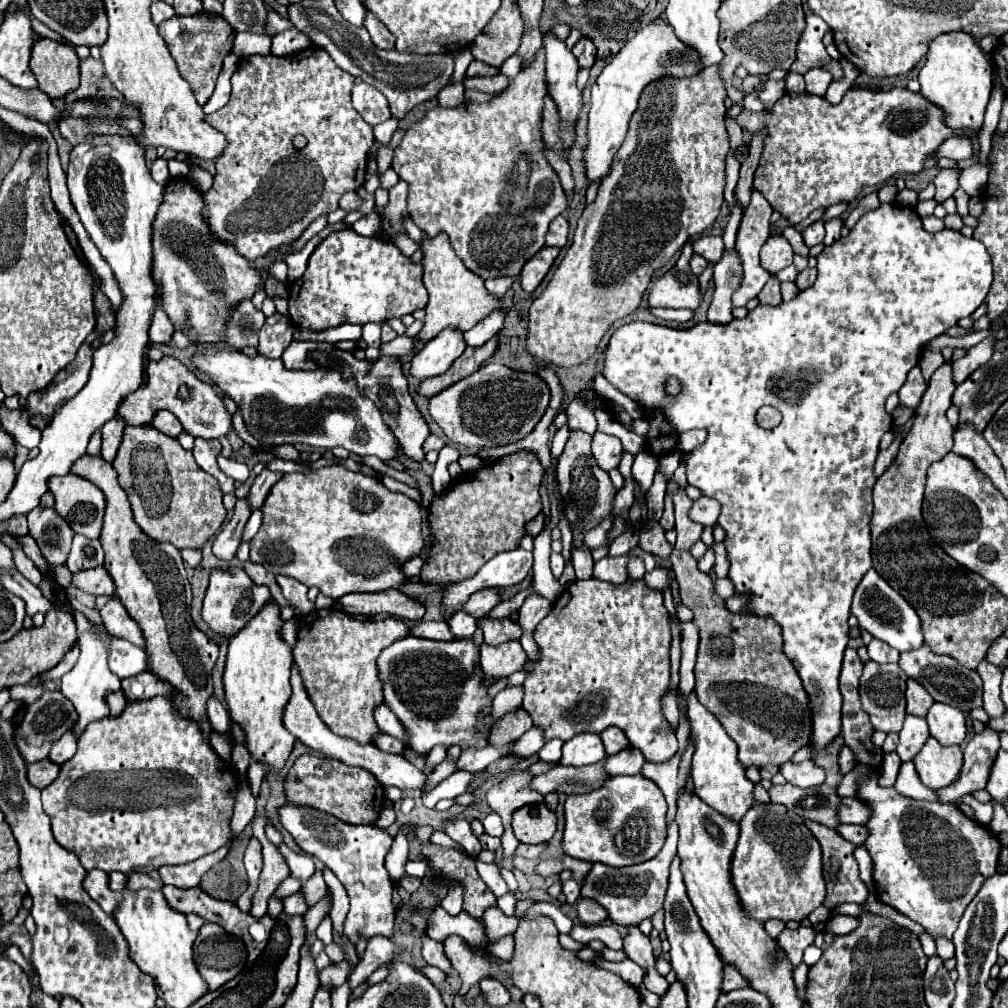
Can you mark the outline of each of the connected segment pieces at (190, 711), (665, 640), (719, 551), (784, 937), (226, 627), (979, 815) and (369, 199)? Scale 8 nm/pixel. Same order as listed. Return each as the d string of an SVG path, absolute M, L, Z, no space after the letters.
M85 454L83 458L79 458L79 462L75 462L75 466L71 468L71 472L79 474L81 478L87 478L89 482L93 482L95 486L99 486L107 498L107 510L105 510L105 524L101 530L101 544L105 550L105 568L111 574L113 582L115 582L115 596L119 596L119 600L125 604L129 616L137 622L139 630L143 632L145 638L145 652L147 652L147 668L149 672L153 672L157 678L169 682L173 686L173 694L171 700L175 702L175 710L181 718L189 718L193 722L197 722L205 742L209 744L211 738L211 722L207 718L207 700L213 696L213 680L211 680L211 670L217 662L219 656L219 646L205 634L201 632L195 622L191 620L191 602L193 602L193 594L191 594L191 584L187 580L187 572L185 572L185 564L181 560L179 550L173 544L157 544L153 542L133 520L133 512L127 500L125 490L119 486L117 482L117 474L113 470L113 466L109 462L105 462L101 456L89 456Z
M589 578L589 580L575 580L571 582L565 592L555 600L551 612L539 622L539 626L535 628L533 632L533 638L539 646L539 660L533 662L527 658L523 670L527 672L527 678L523 682L523 710L533 718L533 726L541 728L543 730L543 738L545 742L553 740L553 738L559 738L563 742L571 740L575 734L581 734L581 732L593 732L593 734L601 734L605 728L609 726L617 726L625 732L627 740L629 740L629 746L631 748L637 748L649 762L667 762L671 760L677 750L679 750L679 744L677 744L677 738L675 734L671 734L667 730L667 720L661 712L661 696L665 694L667 686L669 686L669 668L671 668L671 662L669 662L669 646L671 646L671 630L669 630L669 612L667 608L663 606L663 594L661 590L653 590L645 584L645 580L629 580L625 584L619 584L619 586L613 586L609 582L601 582L597 578Z
M713 544L711 550L715 552L715 566L713 566L713 572L717 578L727 578L727 570L729 570L729 562L727 562L727 552L725 552L725 546L723 544Z
M785 928L777 936L779 946L789 954L789 960L791 960L793 966L797 966L803 960L803 950L807 946L811 946L813 940L815 940L815 930L813 928L797 928L797 930Z
M229 568L229 570L213 570L211 572L211 582L203 600L203 620L209 624L209 628L217 634L223 636L233 636L237 634L259 610L271 602L271 594L265 586L255 586L251 578L247 578L245 570L239 568Z
M967 794L967 796L959 798L957 806L961 806L961 804L967 804L967 806L971 806L971 808L973 808L973 812L975 812L975 818L977 818L981 824L989 824L989 820L993 818L993 806L991 806L989 802L987 802L987 804L981 804L981 802L977 802L977 800L973 798L973 794Z
M361 186L361 188L357 190L357 194L359 194L359 198L363 200L357 212L361 212L361 214L371 214L371 212L375 210L375 196L369 194L369 192L365 190L365 186Z

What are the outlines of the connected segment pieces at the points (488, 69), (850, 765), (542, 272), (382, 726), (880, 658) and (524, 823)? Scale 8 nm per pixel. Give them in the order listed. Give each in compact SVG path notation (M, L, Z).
M473 60L465 72L465 78L471 78L471 76L495 76L499 70L495 66L489 66L485 62L479 62L479 60Z
M843 746L841 752L839 752L839 768L841 768L843 774L847 774L847 772L851 772L855 768L855 756L847 746Z
M555 248L539 250L539 254L535 254L535 258L531 258L531 262L527 262L527 266L523 266L523 270L521 270L521 276L519 276L521 288L531 294L541 284L541 280L547 276L547 272L557 256L559 256L559 250L555 250Z
M377 704L377 706L375 706L373 718L375 718L375 724L379 726L379 730L381 730L383 734L389 734L389 736L399 738L399 740L405 744L405 748L409 748L409 742L407 742L409 736L407 736L405 726L399 722L399 718L397 718L385 704Z
M875 638L871 640L867 650L869 650L869 658L877 664L889 664L889 662L899 660L899 652L895 648L891 648L887 642L881 642L881 640L875 640Z
M545 804L539 806L523 806L513 814L513 832L523 844L541 844L551 840L555 834L555 812L551 812Z

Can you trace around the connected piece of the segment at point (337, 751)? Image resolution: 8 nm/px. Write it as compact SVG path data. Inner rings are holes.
M293 664L291 670L291 688L293 688L293 696L287 704L287 712L283 716L283 722L287 726L287 730L291 730L291 734L295 734L297 740L301 740L305 746L313 748L315 752L321 752L323 756L329 758L337 758L343 760L351 766L359 766L371 774L375 774L375 778L379 778L379 782L383 782L383 786L397 786L401 790L423 790L427 786L427 774L423 770L419 770L417 766L413 766L409 760L405 760L401 754L389 754L389 752L381 752L379 748L371 746L371 744L359 744L359 742L351 742L351 738L345 736L337 736L333 734L317 716L317 710L313 708L307 690L303 686L303 678L297 670L297 666Z

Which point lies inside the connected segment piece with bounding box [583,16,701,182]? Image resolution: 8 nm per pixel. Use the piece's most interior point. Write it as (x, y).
(654, 52)

